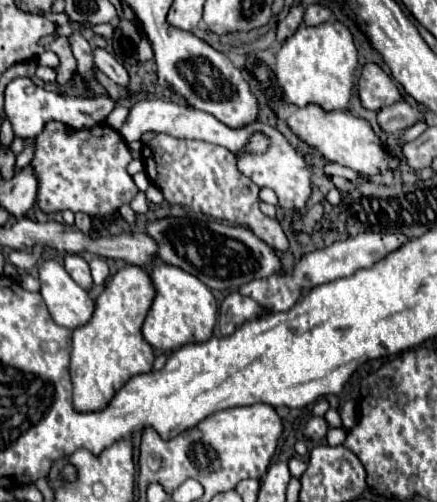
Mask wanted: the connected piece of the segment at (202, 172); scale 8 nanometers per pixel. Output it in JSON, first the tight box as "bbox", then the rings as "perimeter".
{"bbox":[143,133,289,251],"perimeter":[[[157,133],[149,143],[143,145],[143,163],[149,181],[163,193],[171,205],[183,205],[193,213],[229,221],[231,225],[251,229],[261,241],[275,251],[287,251],[289,239],[281,229],[279,221],[269,219],[259,209],[259,187],[247,179],[239,167],[239,157],[221,145],[207,141],[177,139],[167,133]]]}

